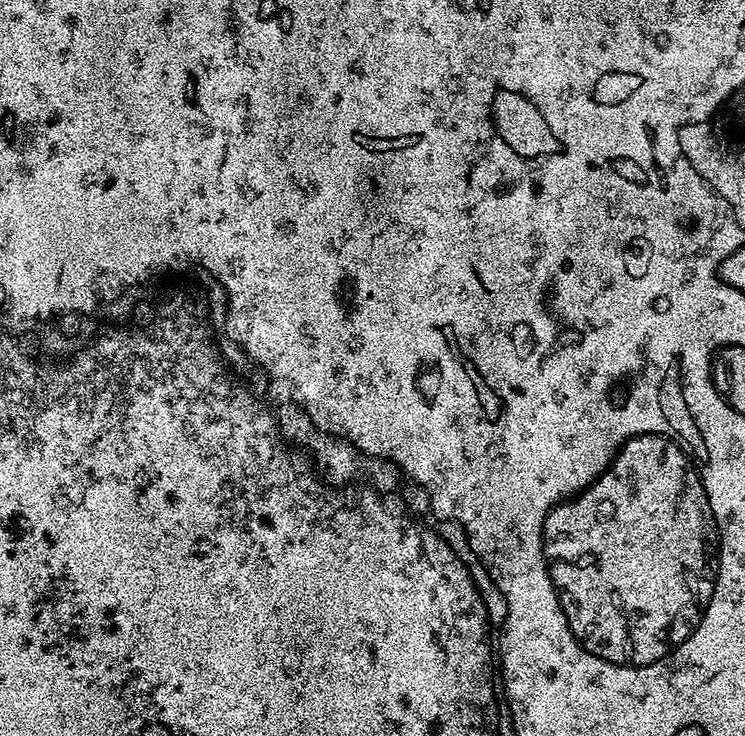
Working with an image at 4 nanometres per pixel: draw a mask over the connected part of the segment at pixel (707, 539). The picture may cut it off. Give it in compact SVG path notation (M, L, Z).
M633 436L631 440L623 444L620 451L616 453L615 460L608 465L608 469L593 484L588 485L583 492L557 504L544 519L544 558L548 561L548 573L552 575L556 596L560 600L574 638L590 654L611 664L627 664L634 668L641 668L647 664L653 664L656 660L665 659L695 630L698 622L704 617L704 611L710 602L712 591L716 589L718 575L717 569L714 567L714 541L717 539L718 533L716 520L710 510L710 502L706 498L704 484L699 478L680 480L682 452L679 447L648 448L648 443L650 443L649 437Z

